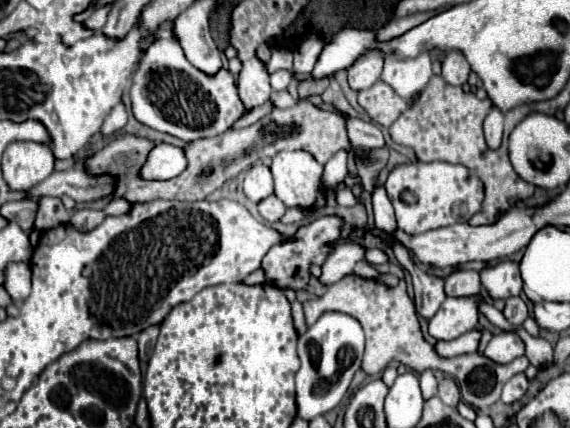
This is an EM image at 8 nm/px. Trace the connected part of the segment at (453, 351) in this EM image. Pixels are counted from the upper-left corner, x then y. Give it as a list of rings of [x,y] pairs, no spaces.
[[[472,329],[464,335],[460,335],[458,339],[452,341],[436,341],[434,349],[440,357],[458,357],[464,353],[476,353],[480,347],[480,337],[482,337],[482,329]]]

